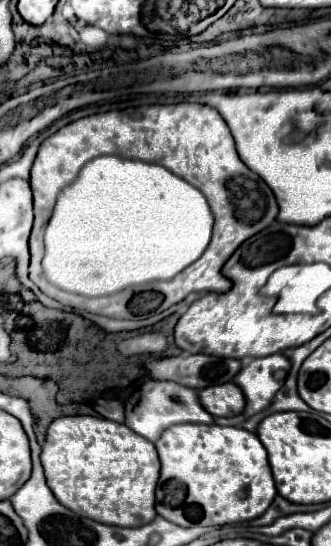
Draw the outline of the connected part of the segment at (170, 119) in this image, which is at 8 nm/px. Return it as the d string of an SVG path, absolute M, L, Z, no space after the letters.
M190 102L164 104L164 106L154 104L154 106L138 106L126 110L110 110L80 118L60 128L54 136L42 142L30 178L30 186L34 192L34 228L30 234L30 280L38 284L38 288L46 296L58 300L64 306L104 316L104 298L84 298L60 290L58 294L50 294L52 288L46 282L40 266L40 260L44 256L42 236L52 216L52 208L58 192L76 178L76 174L88 160L100 154L116 154L120 158L134 158L164 166L166 170L194 184L206 196L214 214L212 240L206 252L198 258L198 264L190 264L190 268L184 269L174 280L140 286L140 294L134 298L134 306L132 306L136 312L134 316L138 316L140 308L152 306L152 300L154 300L154 308L162 312L174 306L176 302L184 300L186 294L190 292L230 290L232 282L226 276L222 276L224 262L234 254L234 250L246 238L258 234L262 228L268 228L278 216L278 202L274 192L264 184L262 178L252 174L248 166L240 160L234 148L234 138L224 118L212 106L190 104Z

